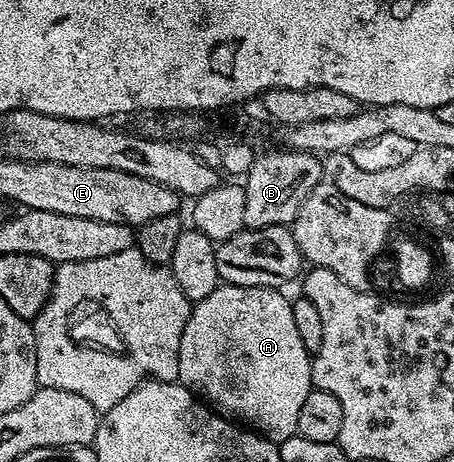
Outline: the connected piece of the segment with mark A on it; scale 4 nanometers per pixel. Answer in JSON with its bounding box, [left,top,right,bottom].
[177,284,315,444]

